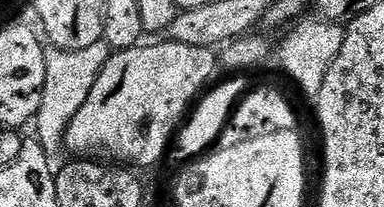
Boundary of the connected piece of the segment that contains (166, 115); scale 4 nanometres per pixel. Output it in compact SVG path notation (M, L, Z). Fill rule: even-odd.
M165 42L154 43L151 47L137 45L126 50L115 50L111 54L103 65L102 72L96 77L95 85L88 93L84 105L64 127L66 147L74 154L71 156L93 157L98 161L113 161L118 165L133 165L135 168L154 167L165 155L167 157L168 148L180 124L199 98L198 90L213 77L214 70L218 67L218 59L214 56L217 54L209 47Z

